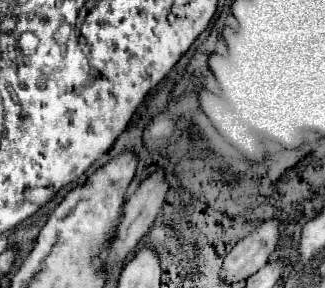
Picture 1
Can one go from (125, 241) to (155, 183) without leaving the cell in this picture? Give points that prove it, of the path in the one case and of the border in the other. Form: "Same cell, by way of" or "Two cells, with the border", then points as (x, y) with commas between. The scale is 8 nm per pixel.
Same cell, by way of (140, 221)

